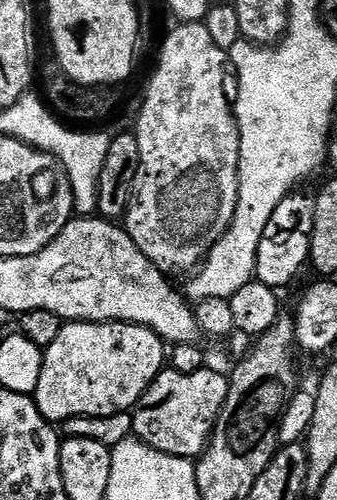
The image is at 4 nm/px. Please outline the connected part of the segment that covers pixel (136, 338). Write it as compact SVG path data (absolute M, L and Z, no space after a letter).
M69 322L62 325L55 344L44 347L43 372L35 401L47 421L64 424L68 418L94 418L132 411L145 389L167 366L167 344L151 328L126 322Z

